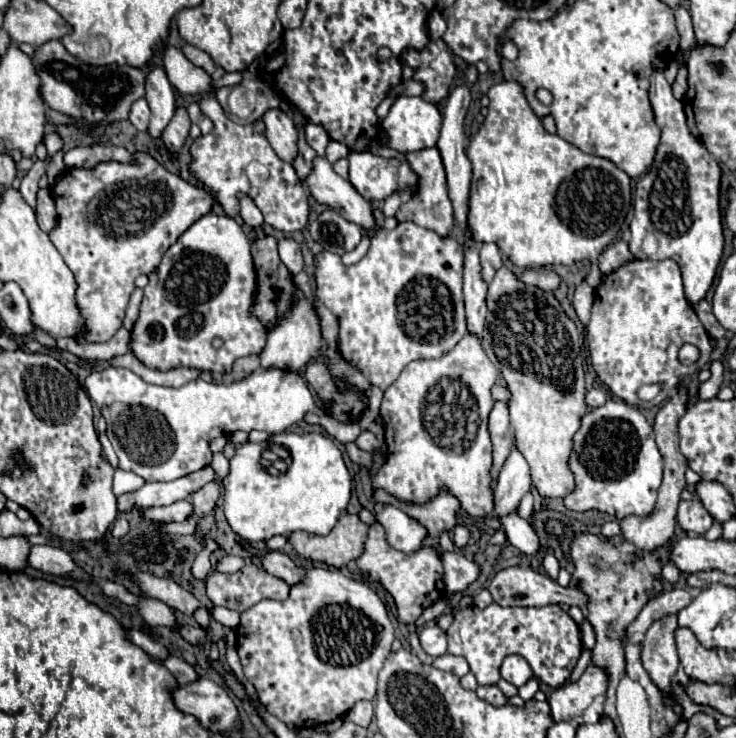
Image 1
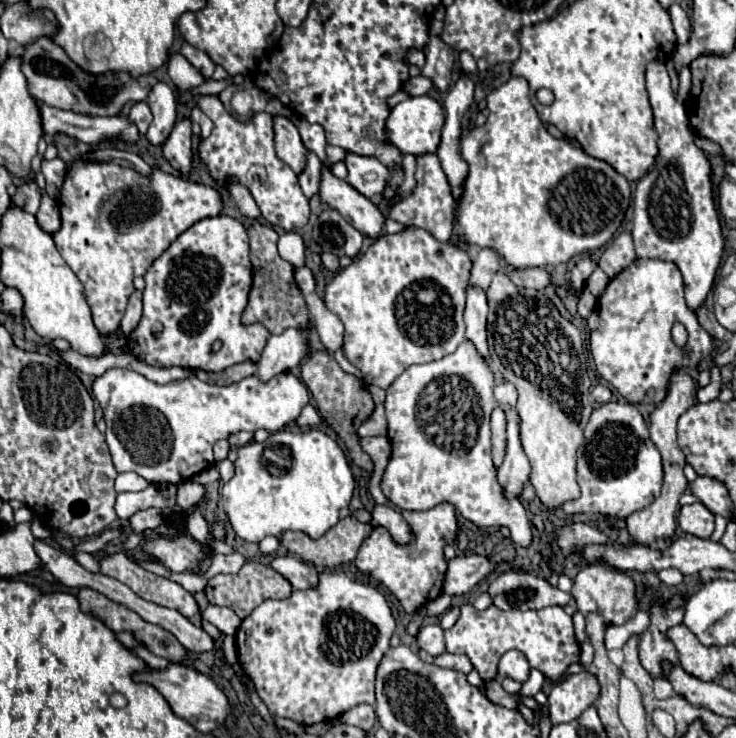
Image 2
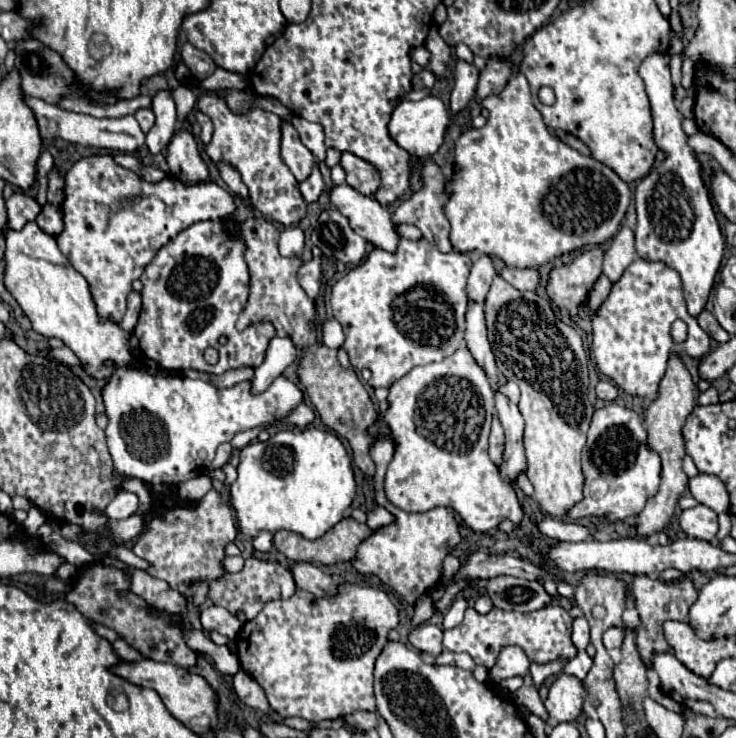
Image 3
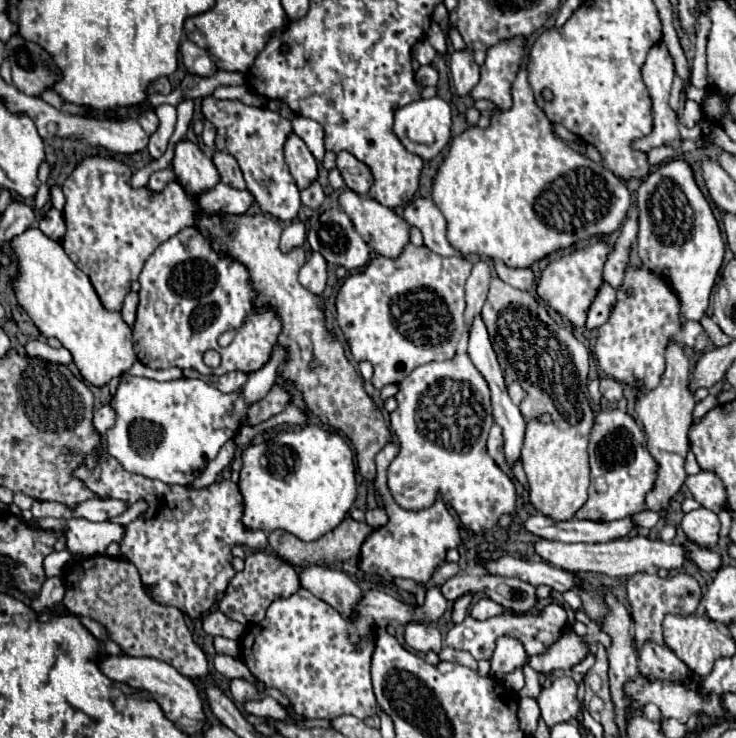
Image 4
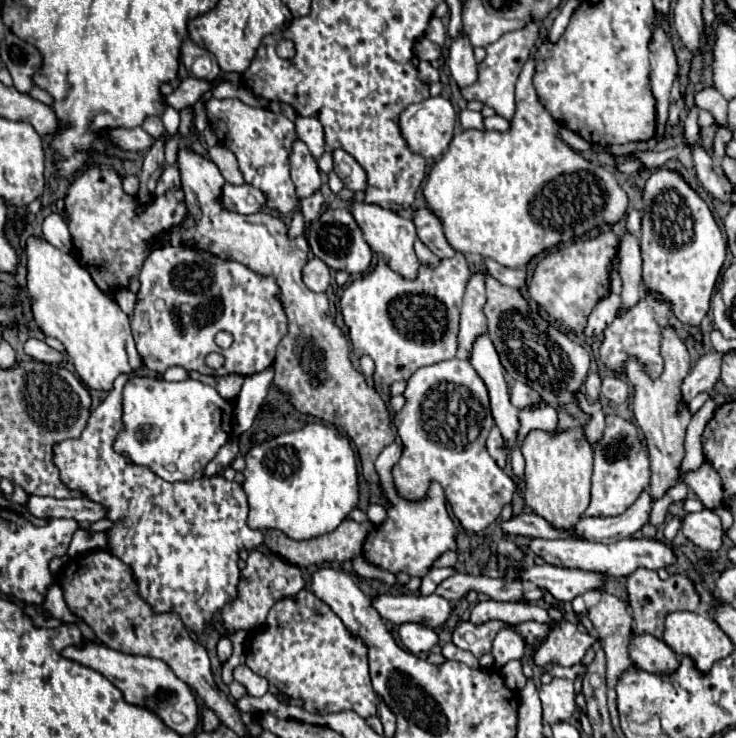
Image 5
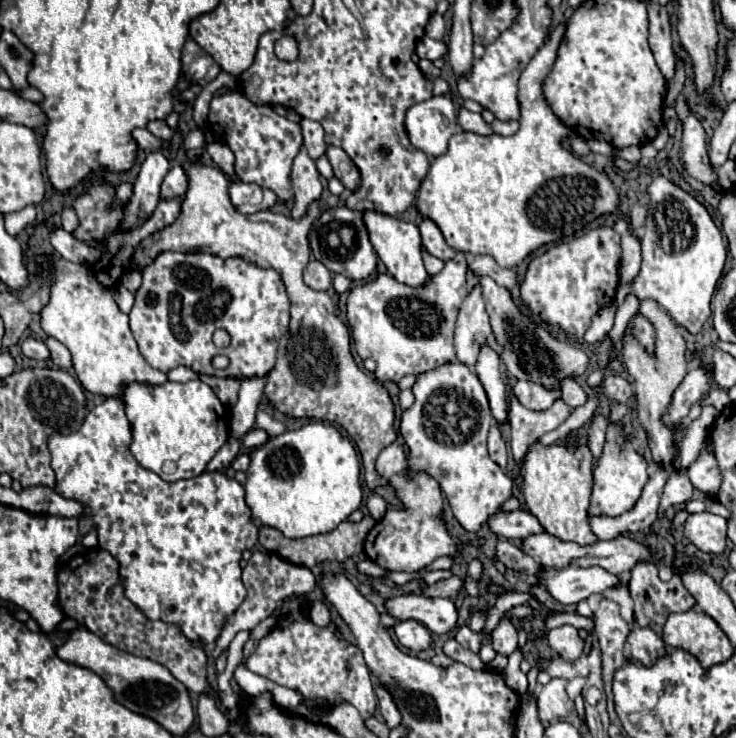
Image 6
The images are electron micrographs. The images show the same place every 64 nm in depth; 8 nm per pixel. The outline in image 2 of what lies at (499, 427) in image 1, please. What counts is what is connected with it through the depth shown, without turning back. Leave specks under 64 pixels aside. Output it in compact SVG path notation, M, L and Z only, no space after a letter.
M500 406L494 408L490 426L492 426L492 458L494 458L494 466L498 468L506 454L506 414Z

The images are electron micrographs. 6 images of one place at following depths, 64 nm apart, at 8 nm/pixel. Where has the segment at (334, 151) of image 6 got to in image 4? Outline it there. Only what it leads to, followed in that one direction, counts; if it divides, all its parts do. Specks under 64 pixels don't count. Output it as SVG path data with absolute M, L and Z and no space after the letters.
M338 152L336 158L336 166L342 172L346 186L358 194L368 194L374 178L372 172L366 164L362 164L360 160L356 160L350 152Z

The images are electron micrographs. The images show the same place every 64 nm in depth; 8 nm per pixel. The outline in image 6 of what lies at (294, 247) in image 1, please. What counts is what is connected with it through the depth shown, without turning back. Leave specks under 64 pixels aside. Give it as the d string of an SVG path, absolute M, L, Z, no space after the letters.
M302 146L292 166L292 186L294 186L294 208L292 218L300 220L312 200L318 200L322 194L320 174L314 160L310 160L306 148Z

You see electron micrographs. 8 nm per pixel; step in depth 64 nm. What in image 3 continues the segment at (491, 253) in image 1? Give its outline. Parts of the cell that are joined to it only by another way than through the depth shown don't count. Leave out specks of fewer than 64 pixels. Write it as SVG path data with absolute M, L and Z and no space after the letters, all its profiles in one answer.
M482 254L472 264L472 270L470 270L470 276L468 276L468 288L466 288L468 298L482 302L486 298L486 292L488 292L494 276L496 276L496 268L494 268L492 258L488 254Z

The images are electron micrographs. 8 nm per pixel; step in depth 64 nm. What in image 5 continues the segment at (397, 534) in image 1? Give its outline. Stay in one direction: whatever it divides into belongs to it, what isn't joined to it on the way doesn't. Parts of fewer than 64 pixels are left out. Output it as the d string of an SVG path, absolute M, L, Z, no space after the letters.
M370 504L370 508L368 508L368 520L374 524L374 526L378 526L378 524L382 524L384 520L386 520L386 510L380 506L380 504Z

